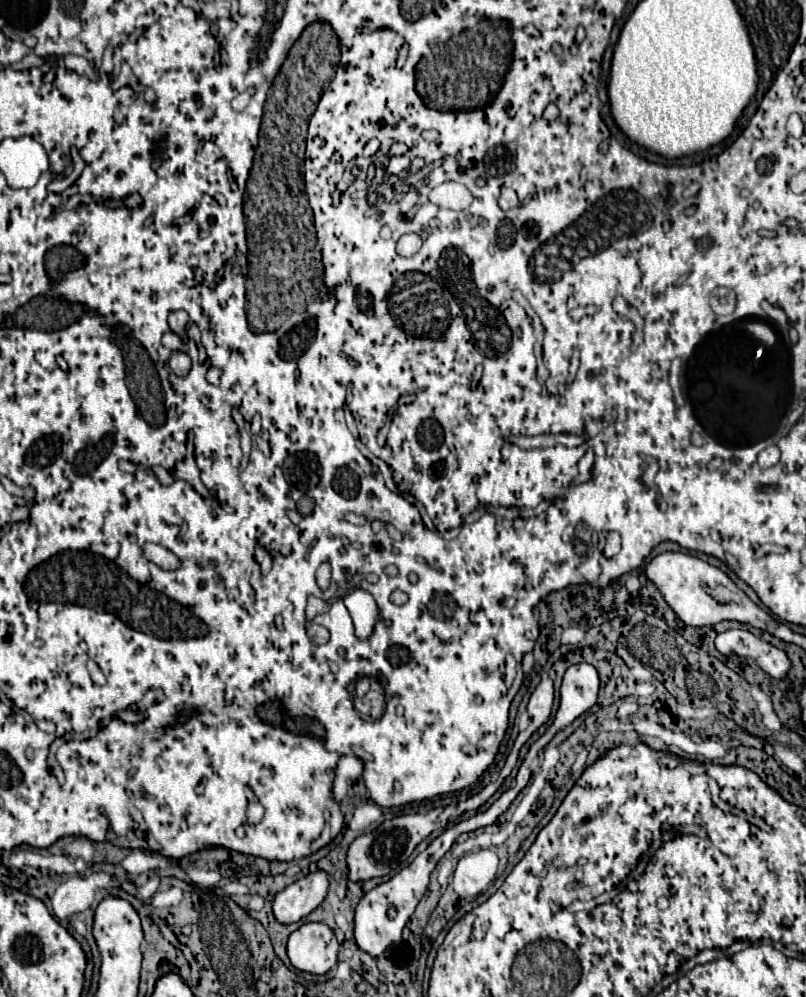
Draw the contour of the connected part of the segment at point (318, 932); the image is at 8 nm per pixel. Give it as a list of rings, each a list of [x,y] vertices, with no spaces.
[[[303,923],[289,935],[287,953],[297,969],[323,975],[337,965],[339,943],[325,923]]]

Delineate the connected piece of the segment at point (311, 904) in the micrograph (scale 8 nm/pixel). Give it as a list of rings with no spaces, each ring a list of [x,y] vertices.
[[[315,871],[291,883],[273,899],[273,913],[279,923],[295,923],[307,917],[325,899],[329,889],[329,875]]]

